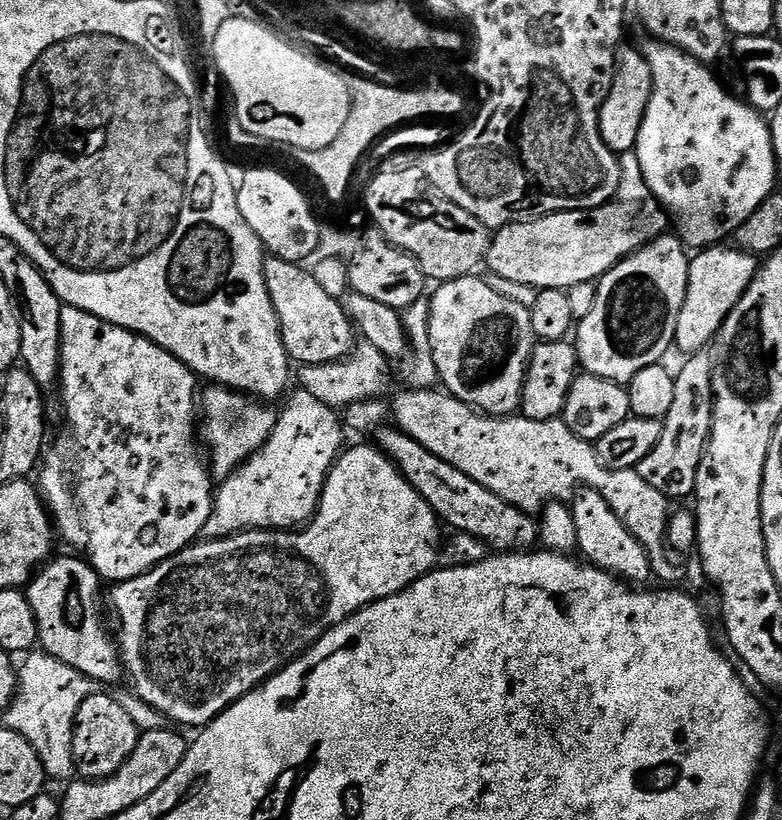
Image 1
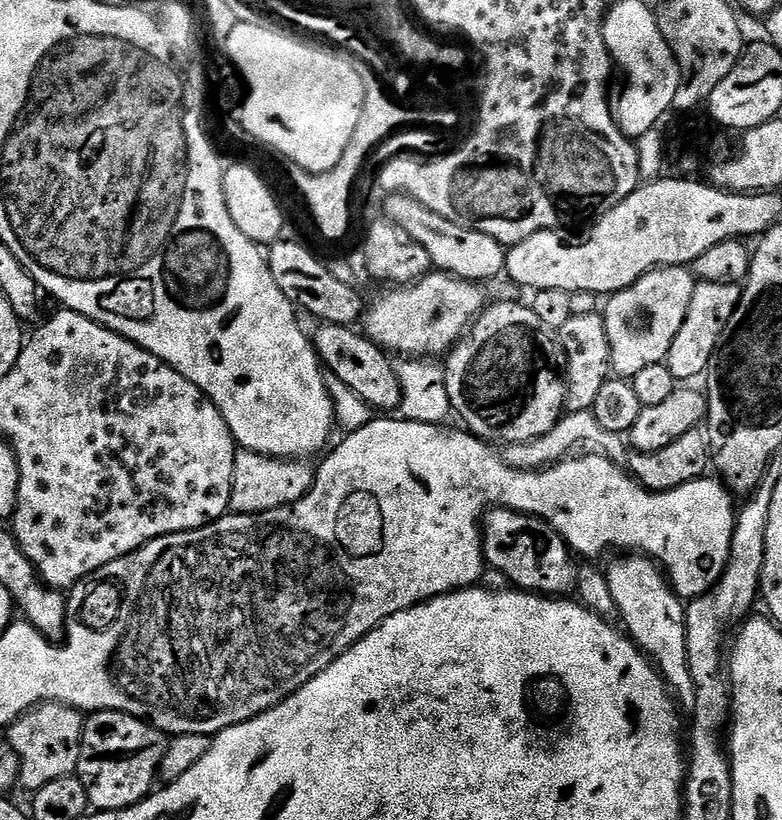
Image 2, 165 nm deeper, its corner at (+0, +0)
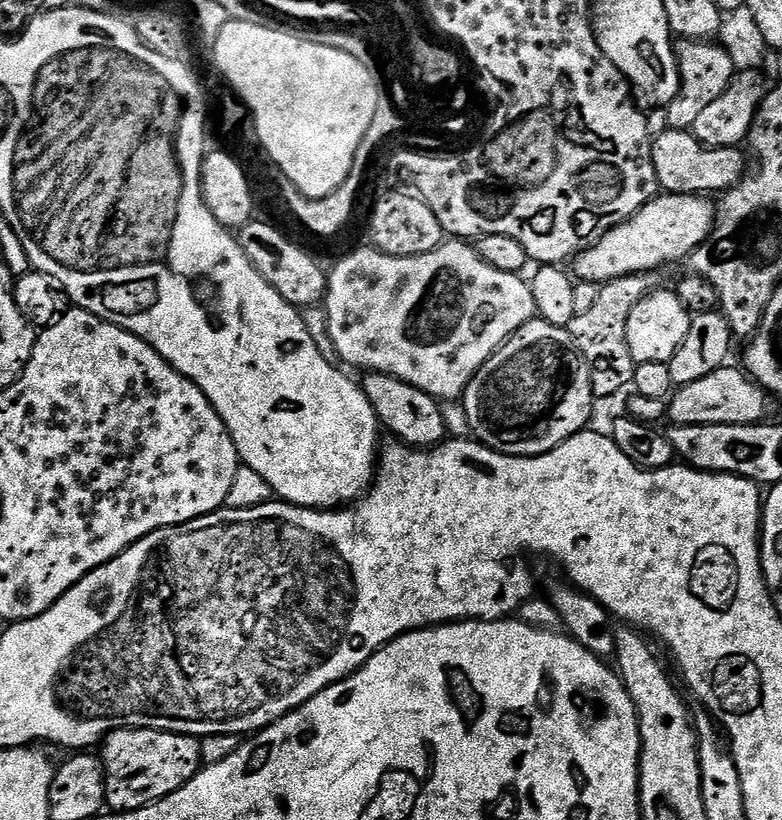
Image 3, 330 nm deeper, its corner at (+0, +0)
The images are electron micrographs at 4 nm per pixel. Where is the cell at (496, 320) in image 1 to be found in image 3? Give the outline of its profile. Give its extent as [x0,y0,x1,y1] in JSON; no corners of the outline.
[462,318,594,456]

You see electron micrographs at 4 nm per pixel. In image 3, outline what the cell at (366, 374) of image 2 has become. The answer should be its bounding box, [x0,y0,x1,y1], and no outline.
[362,372,448,448]

